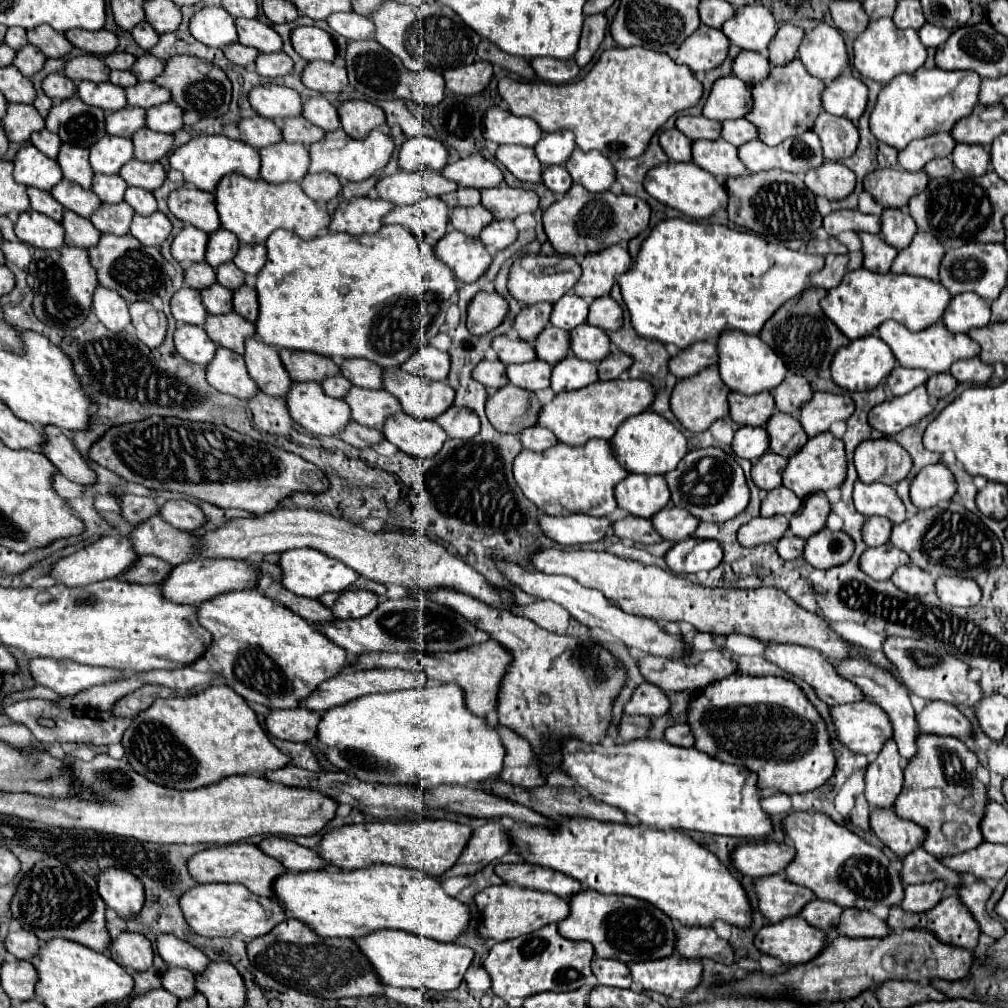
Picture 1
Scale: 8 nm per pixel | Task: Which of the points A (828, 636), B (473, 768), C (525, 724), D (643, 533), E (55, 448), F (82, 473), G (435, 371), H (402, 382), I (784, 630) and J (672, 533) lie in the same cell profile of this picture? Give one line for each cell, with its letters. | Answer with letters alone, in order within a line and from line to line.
A I
B
C
D
E F
G
H
J

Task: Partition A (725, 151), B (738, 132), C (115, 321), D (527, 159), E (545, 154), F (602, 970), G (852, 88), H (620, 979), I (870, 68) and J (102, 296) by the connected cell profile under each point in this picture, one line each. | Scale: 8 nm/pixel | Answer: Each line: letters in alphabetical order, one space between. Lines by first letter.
A
B
C J
D
E
F H
G
I

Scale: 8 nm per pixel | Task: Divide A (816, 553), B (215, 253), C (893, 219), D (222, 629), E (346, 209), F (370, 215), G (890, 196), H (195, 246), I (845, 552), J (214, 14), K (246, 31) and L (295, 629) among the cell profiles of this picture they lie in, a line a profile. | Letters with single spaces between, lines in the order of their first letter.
A I
B
C
D L
E F
G
H
J
K

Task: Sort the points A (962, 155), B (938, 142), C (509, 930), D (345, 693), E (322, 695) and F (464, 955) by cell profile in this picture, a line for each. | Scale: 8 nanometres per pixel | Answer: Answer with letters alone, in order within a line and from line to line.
A
B
C
D E
F

